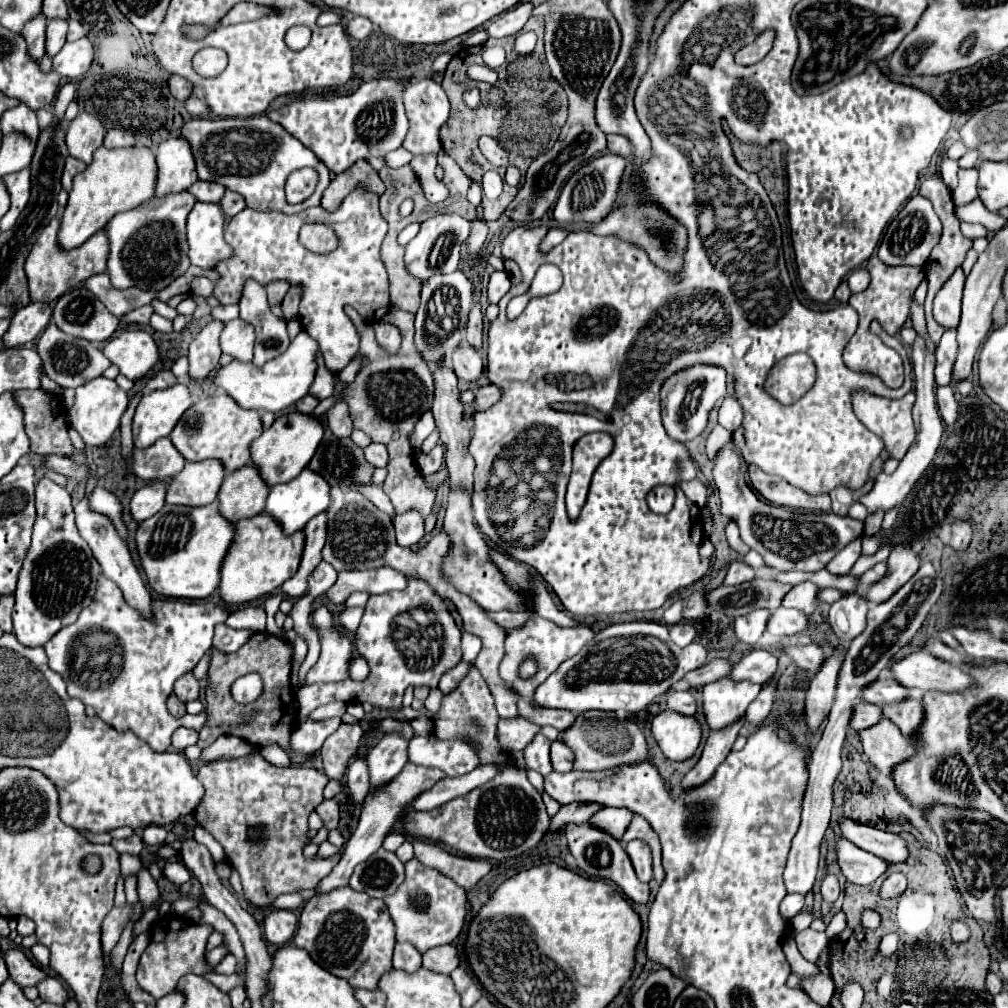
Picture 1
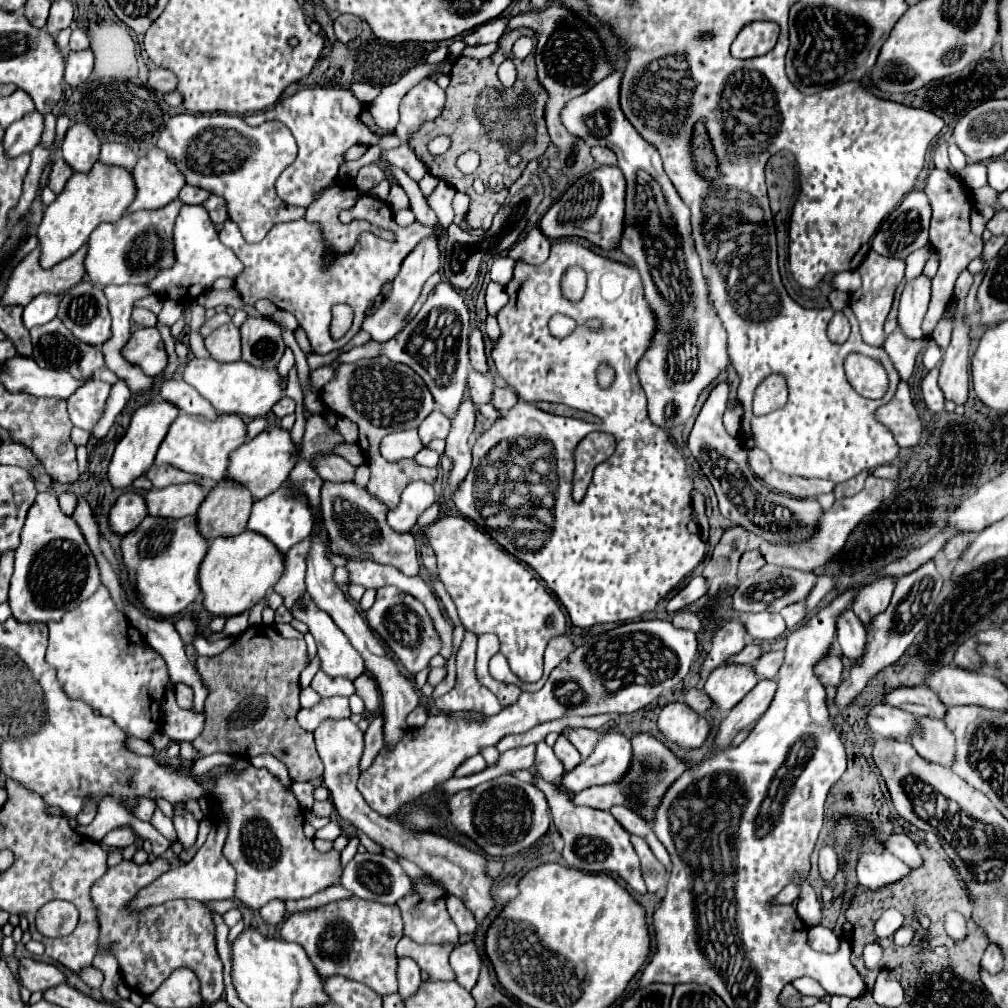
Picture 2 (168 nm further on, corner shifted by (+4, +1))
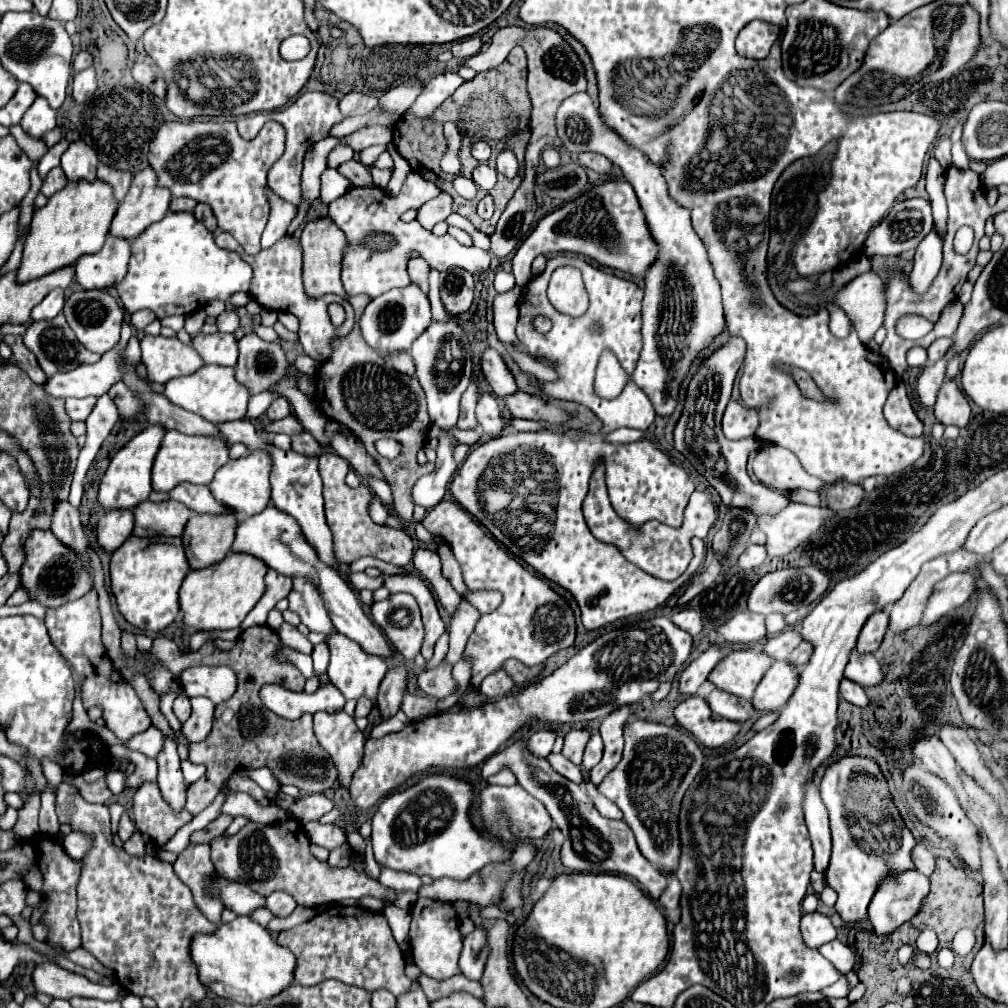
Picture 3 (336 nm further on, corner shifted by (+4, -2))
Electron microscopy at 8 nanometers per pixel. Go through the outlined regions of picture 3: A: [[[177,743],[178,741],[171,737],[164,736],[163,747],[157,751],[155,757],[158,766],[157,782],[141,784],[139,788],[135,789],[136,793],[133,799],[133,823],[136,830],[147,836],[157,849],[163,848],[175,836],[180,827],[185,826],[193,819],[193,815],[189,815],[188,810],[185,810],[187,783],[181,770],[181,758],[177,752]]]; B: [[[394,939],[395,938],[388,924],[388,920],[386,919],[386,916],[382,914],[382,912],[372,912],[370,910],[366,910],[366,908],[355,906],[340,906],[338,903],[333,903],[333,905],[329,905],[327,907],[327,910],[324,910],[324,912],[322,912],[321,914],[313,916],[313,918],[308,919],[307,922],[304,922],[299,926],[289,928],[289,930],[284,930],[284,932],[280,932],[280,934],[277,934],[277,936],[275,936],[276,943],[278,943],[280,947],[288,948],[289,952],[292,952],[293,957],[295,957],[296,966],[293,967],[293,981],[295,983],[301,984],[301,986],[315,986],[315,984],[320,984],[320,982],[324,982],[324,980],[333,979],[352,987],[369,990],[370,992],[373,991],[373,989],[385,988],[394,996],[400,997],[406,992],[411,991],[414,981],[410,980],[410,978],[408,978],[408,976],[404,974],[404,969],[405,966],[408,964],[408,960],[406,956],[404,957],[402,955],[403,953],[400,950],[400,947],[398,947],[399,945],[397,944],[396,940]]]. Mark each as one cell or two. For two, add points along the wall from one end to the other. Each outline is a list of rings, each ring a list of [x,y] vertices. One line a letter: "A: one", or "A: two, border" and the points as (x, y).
A: two, border (157, 782), (157, 786), (165, 800), (175, 810), (184, 809)
B: one

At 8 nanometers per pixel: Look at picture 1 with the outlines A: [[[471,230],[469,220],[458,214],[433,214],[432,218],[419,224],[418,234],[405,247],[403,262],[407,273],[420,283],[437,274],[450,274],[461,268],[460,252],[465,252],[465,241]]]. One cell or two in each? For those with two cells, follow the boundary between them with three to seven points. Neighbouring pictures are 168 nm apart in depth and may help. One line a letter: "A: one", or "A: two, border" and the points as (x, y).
A: one

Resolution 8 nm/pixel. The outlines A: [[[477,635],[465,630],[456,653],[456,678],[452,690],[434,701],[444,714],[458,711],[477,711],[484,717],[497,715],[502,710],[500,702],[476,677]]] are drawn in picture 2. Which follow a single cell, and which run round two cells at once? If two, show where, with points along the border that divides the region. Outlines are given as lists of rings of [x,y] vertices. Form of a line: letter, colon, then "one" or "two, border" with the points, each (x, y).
A: one

